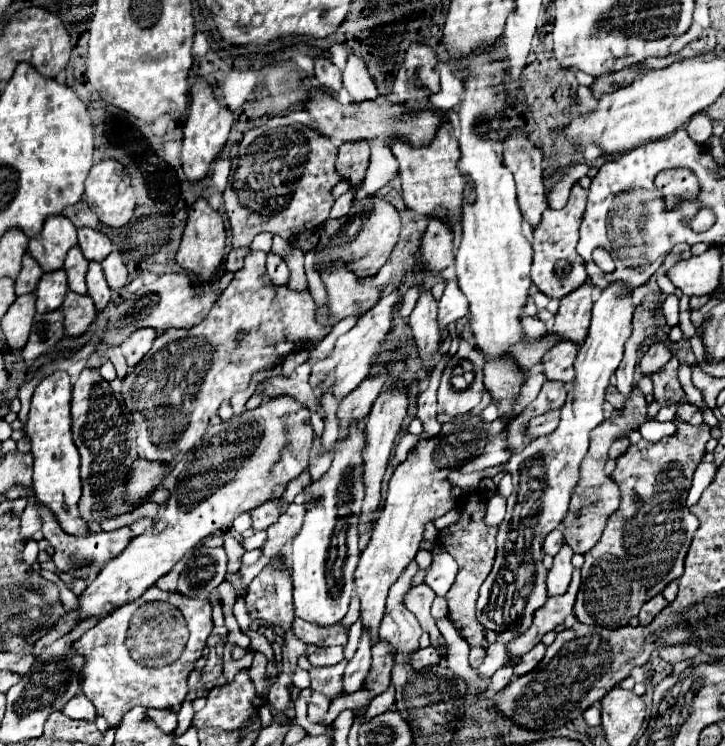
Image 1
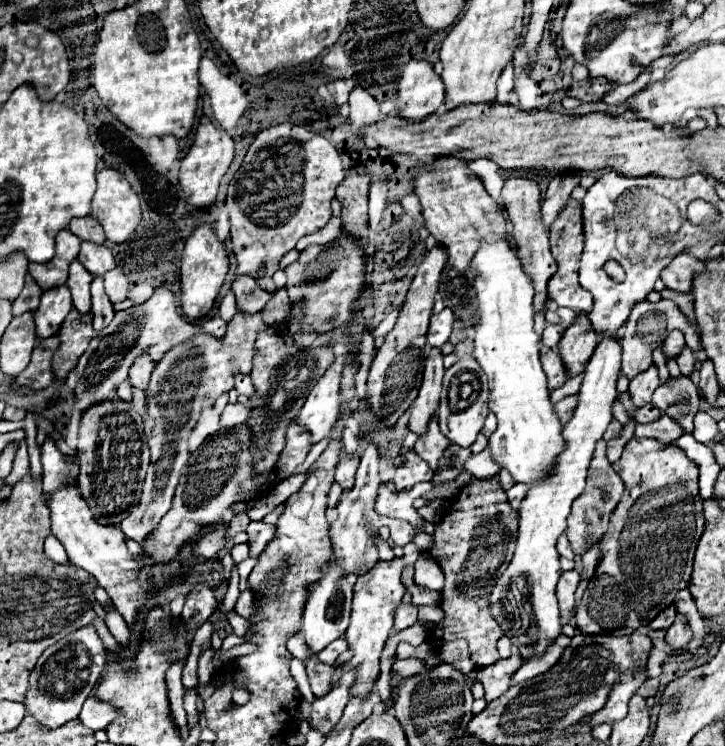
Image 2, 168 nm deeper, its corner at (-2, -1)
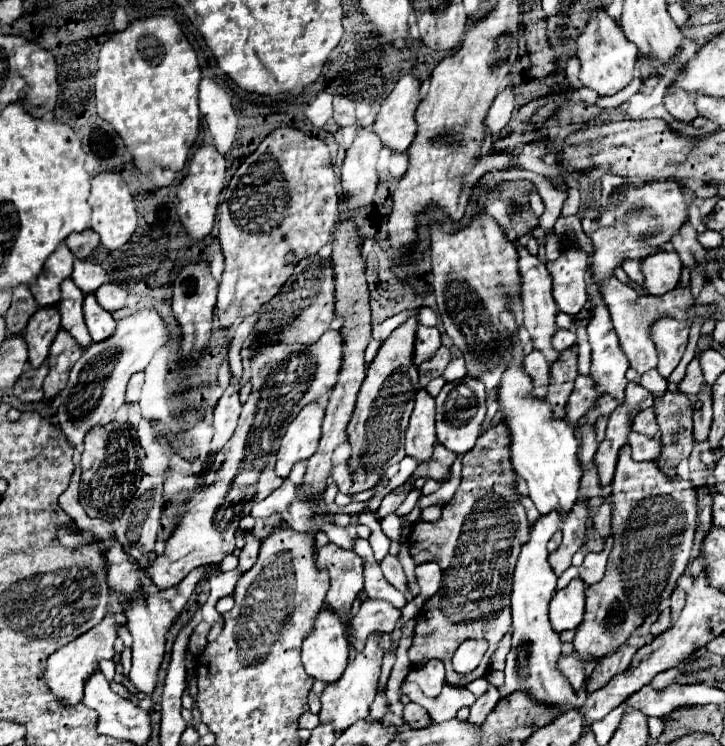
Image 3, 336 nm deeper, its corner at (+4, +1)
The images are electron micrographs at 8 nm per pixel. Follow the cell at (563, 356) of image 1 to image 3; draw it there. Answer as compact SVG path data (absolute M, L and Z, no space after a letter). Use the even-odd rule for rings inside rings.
M533 350L525 356L523 360L525 370L529 370L529 376L533 376L533 384L535 384L535 392L537 396L545 396L547 388L549 388L549 362L545 360L545 356L539 350Z

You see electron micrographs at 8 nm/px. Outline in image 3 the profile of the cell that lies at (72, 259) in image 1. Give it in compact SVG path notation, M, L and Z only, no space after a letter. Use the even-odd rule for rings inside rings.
M65 278L61 282L61 300L57 308L61 308L61 326L67 332L71 332L71 336L81 346L89 346L91 336L83 320L83 292L77 288L77 284L71 278Z

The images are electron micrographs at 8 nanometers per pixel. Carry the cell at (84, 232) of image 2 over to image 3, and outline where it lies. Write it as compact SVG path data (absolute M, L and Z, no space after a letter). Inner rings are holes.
M87 228L85 232L69 234L65 244L73 250L75 258L89 258L89 254L99 246L99 236L97 236L95 230Z

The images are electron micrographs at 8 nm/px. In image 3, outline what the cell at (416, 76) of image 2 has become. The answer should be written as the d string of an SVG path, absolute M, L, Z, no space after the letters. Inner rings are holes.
M403 74L393 92L383 100L373 132L393 150L407 150L417 132L415 112L421 102L421 82L413 74Z

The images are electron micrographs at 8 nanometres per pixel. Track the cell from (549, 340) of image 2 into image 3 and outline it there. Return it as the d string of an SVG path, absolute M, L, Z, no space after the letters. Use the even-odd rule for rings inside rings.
M557 330L557 332L553 334L553 348L555 348L557 352L563 352L565 348L573 346L575 342L577 342L577 336L575 336L573 330Z

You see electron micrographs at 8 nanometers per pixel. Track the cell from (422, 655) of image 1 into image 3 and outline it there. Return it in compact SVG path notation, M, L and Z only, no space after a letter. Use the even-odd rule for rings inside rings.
M377 690L377 696L371 704L369 720L381 720L387 712L389 712L389 702L387 702L387 696L385 696L385 690Z

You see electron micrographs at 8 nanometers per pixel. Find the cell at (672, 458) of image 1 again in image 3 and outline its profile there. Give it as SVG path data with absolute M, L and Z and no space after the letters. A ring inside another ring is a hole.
M625 444L619 450L615 476L611 482L611 494L607 496L611 502L611 536L613 548L607 560L605 576L585 588L585 616L583 622L575 630L573 646L585 660L595 660L597 656L605 656L615 652L625 640L643 624L643 620L655 612L675 590L677 578L685 572L689 554L695 540L697 530L697 494L689 480L681 476L667 476L657 466L657 462L635 462L631 458L631 446Z

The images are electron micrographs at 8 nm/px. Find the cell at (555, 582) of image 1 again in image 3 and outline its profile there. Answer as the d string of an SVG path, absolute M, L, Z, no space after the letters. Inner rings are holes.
M573 578L565 588L557 590L549 604L549 620L555 632L575 630L583 620L585 608L585 584L581 578Z

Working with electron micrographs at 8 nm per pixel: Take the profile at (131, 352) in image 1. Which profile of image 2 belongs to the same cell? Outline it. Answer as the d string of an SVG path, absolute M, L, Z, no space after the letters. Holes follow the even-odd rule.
M147 354L139 356L139 358L135 360L135 364L131 366L131 370L129 370L129 382L131 382L131 386L135 386L135 388L139 388L139 390L145 390L147 384L149 384L151 372L153 372L153 362L151 362L151 358L149 358Z

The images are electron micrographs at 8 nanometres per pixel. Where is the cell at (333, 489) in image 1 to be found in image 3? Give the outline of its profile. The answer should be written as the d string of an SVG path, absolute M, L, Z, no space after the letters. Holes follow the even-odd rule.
M323 606L313 622L313 632L303 640L305 672L317 680L333 682L345 670L349 640L337 612Z

